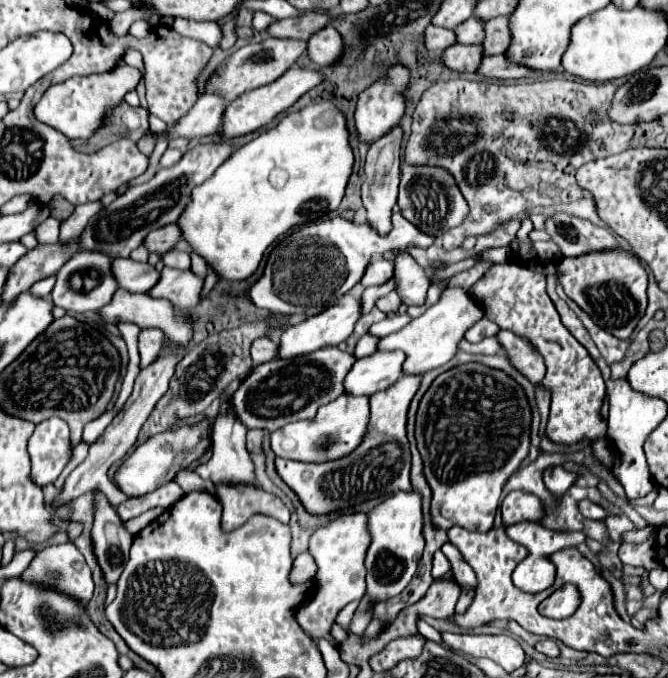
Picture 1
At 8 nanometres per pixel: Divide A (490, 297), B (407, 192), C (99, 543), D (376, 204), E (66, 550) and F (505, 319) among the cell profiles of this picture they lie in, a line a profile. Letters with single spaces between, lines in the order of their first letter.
A F
B
C
D
E

